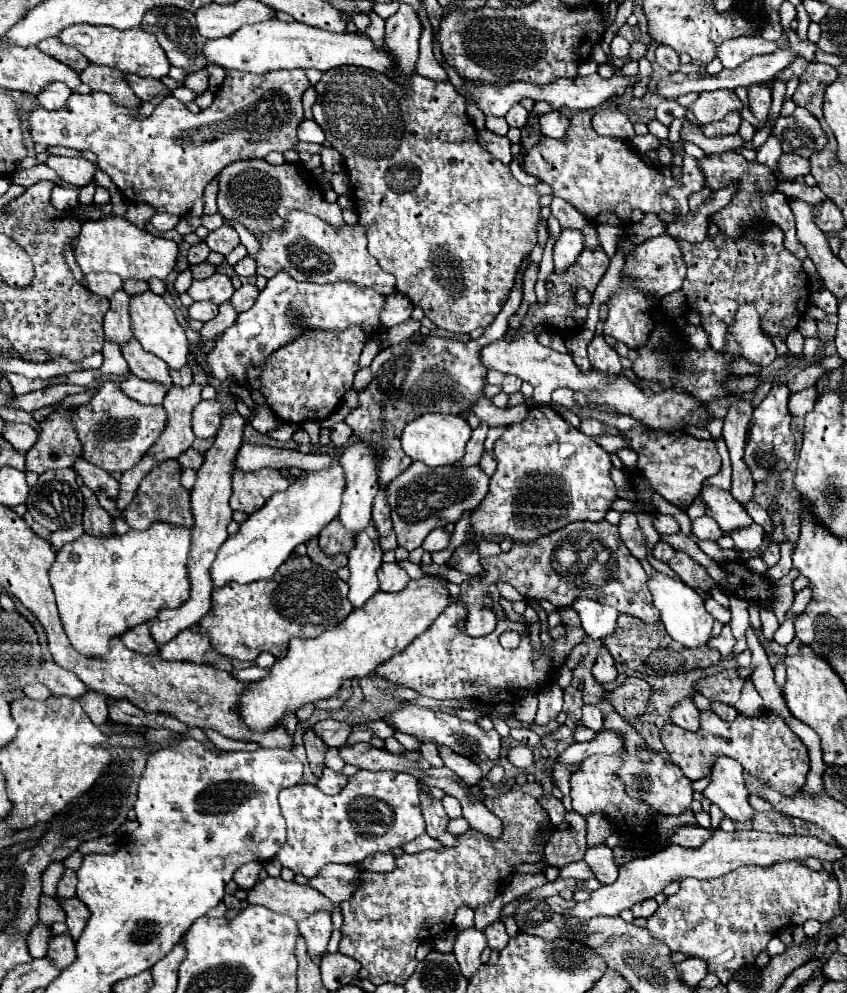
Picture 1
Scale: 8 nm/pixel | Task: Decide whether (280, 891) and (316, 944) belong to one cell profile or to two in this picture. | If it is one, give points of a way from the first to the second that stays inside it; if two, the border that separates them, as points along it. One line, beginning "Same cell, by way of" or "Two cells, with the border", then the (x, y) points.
Two cells, with the border (298, 923), (305, 918), (309, 918), (316, 911), (328, 911), (332, 915)

